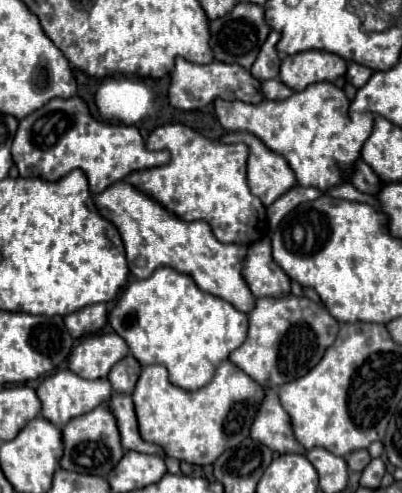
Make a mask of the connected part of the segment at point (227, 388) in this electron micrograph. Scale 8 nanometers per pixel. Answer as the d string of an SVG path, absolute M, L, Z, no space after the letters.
M230 360L218 366L210 384L194 392L170 384L168 370L160 364L150 364L142 370L132 394L142 438L162 446L168 456L200 466L216 462L224 450L250 436L250 426L264 396L264 388Z

